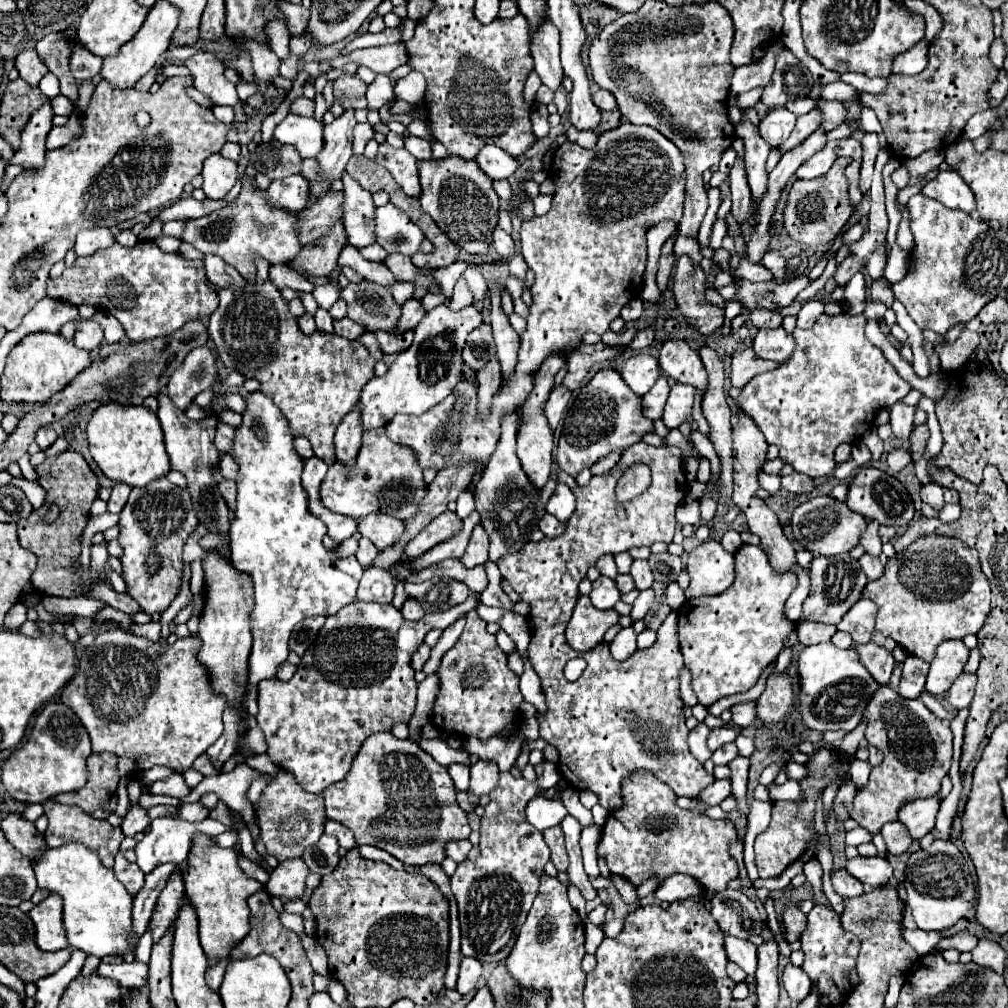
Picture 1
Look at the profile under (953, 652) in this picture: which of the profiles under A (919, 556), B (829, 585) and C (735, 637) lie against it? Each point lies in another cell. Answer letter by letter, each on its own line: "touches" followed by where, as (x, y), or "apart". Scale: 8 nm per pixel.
A: touches (940, 645)
B: apart
C: apart

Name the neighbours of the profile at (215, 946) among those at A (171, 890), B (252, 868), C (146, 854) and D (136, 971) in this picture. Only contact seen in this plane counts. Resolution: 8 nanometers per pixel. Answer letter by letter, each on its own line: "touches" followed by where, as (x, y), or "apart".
A: touches (183, 884)
B: touches (245, 874)
C: touches (192, 837)
D: apart

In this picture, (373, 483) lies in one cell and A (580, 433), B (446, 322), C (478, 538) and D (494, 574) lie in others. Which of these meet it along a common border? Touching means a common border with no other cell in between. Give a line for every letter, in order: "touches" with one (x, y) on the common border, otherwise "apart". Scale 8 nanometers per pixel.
A: apart
B: touches (374, 428)
C: apart
D: apart

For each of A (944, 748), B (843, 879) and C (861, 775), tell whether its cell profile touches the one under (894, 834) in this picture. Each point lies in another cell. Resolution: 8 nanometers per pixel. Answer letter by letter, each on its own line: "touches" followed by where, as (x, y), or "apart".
A: touches (886, 823)
B: apart
C: apart

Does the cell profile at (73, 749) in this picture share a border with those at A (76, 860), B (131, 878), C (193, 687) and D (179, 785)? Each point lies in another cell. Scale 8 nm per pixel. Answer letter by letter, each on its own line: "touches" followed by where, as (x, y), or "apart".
A: apart
B: apart
C: touches (79, 719)
D: apart

